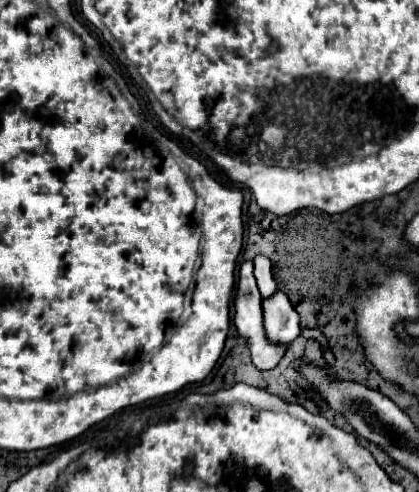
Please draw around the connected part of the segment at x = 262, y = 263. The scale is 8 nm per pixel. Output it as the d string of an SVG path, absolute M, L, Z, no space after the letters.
M257 255L253 259L253 263L255 263L255 279L257 279L259 291L265 299L265 297L273 295L273 291L277 291L277 283L275 283L273 273L271 273L271 261L265 255Z

